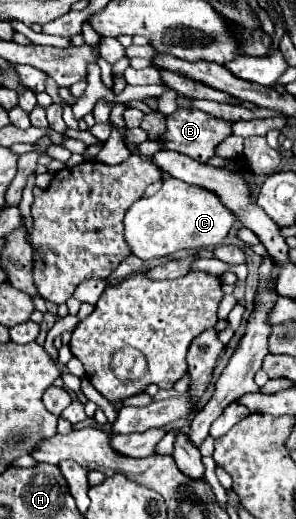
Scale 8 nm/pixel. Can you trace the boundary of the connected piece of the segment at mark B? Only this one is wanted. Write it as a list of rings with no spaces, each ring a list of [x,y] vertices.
[[[177,109],[167,117],[167,131],[163,135],[165,149],[189,155],[205,163],[213,149],[231,135],[231,123],[215,119],[203,111]]]

